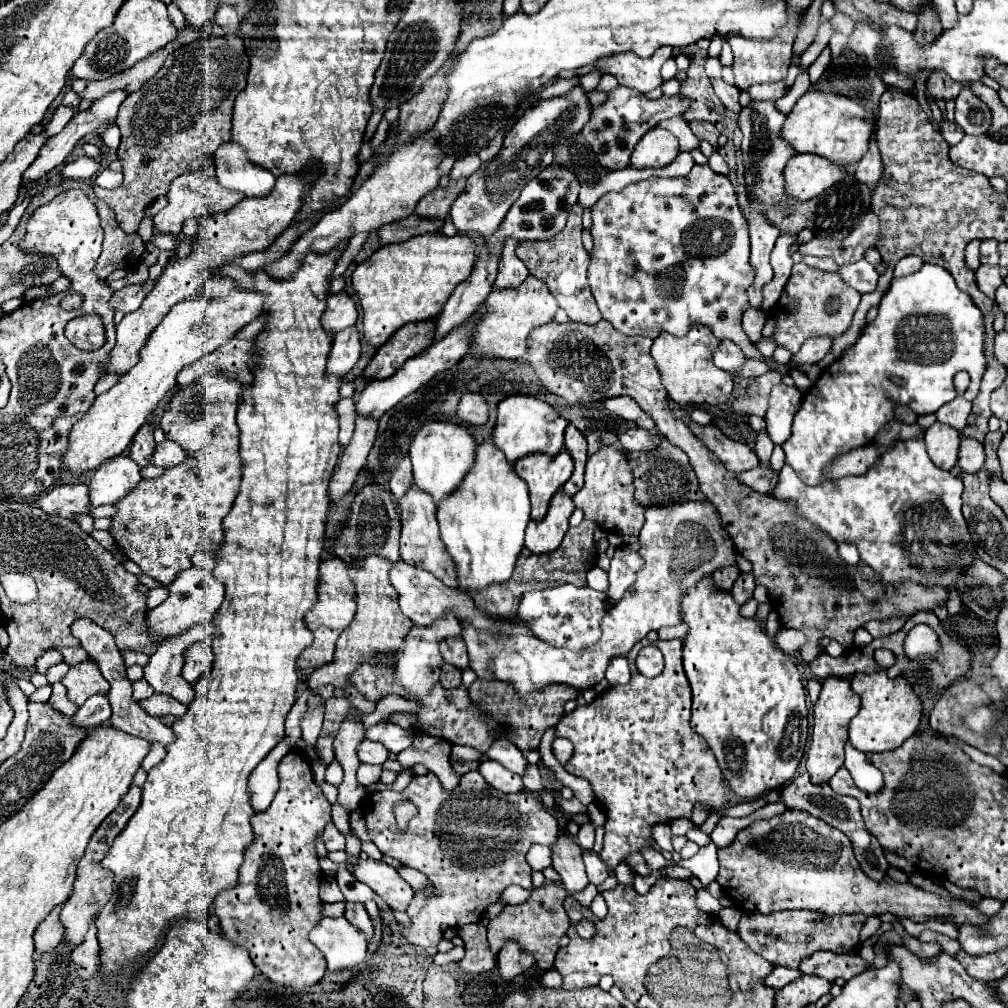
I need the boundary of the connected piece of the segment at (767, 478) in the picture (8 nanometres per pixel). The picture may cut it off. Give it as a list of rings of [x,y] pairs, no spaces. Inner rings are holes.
[[[760,466],[756,470],[750,470],[750,472],[740,472],[740,474],[736,474],[736,478],[742,484],[746,484],[758,492],[772,492],[776,488],[776,482],[778,482],[778,476],[772,470],[760,470]]]

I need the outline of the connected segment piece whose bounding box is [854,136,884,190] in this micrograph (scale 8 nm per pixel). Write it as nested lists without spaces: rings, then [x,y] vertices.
[[[872,136],[872,142],[870,142],[870,150],[860,158],[860,162],[856,164],[854,168],[854,176],[858,182],[866,184],[870,190],[874,190],[882,178],[882,170],[884,170],[884,164],[882,164],[882,158],[880,158],[880,152],[878,152],[878,146],[874,142],[874,136]]]

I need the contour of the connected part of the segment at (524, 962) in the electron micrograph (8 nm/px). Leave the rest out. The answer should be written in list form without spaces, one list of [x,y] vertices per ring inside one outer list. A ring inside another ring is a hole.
[[[504,946],[504,950],[500,950],[498,954],[498,972],[500,976],[510,982],[516,976],[524,974],[528,968],[532,968],[532,958],[528,958],[528,954],[524,954],[522,950],[516,950],[516,946]]]

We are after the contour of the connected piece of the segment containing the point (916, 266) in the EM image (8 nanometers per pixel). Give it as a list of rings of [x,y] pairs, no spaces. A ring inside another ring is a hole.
[[[904,256],[904,258],[894,266],[894,276],[906,276],[906,274],[912,274],[912,272],[920,270],[922,264],[924,264],[924,260],[918,258],[918,256]]]

